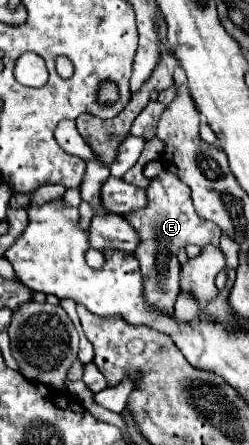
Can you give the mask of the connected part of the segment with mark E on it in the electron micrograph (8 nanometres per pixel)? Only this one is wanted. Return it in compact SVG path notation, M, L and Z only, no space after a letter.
M166 169L158 177L150 179L150 183L146 187L146 197L148 197L148 205L126 213L124 219L134 227L134 231L140 237L138 247L132 255L140 263L140 271L142 271L142 279L144 279L144 297L154 311L158 311L162 315L172 315L174 303L180 293L178 251L190 243L198 245L198 247L204 247L204 245L218 247L222 231L216 223L210 223L210 221L204 221L198 217L194 203L192 203L190 187L184 185L174 173L170 173Z

